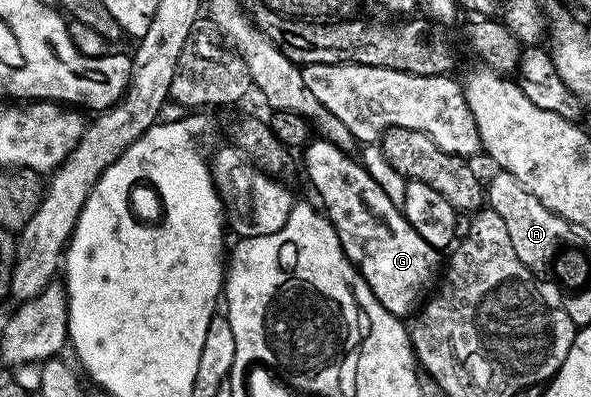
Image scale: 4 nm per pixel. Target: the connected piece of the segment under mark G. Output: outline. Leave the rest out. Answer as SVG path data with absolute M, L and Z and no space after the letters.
M322 139L310 140L309 144L304 146L304 153L303 173L309 176L310 183L317 188L317 193L321 196L320 204L339 235L345 258L359 270L367 287L371 287L375 299L379 299L379 303L383 303L383 307L391 311L391 315L405 319L408 318L408 313L416 314L438 284L439 274L443 269L442 258L441 261L437 258L440 257L439 251L431 247L431 243L427 243L427 239L423 239L423 235L415 231L415 227L411 227L404 212L387 199L382 187L375 183L375 179L371 179L371 175L367 175L356 156Z

